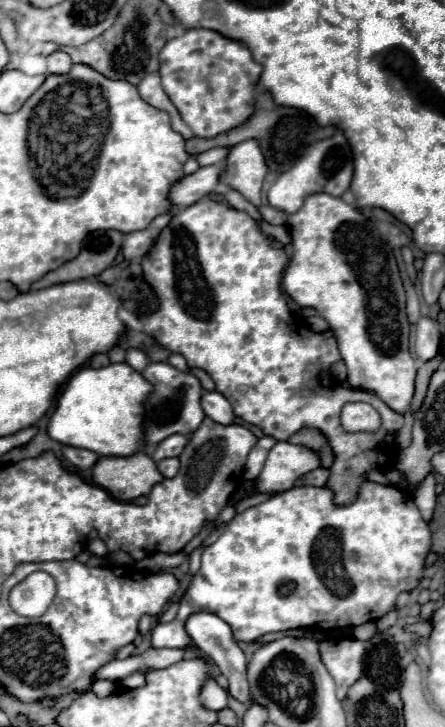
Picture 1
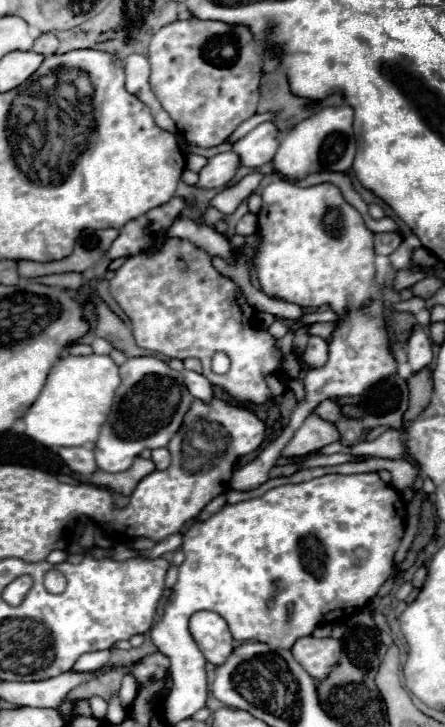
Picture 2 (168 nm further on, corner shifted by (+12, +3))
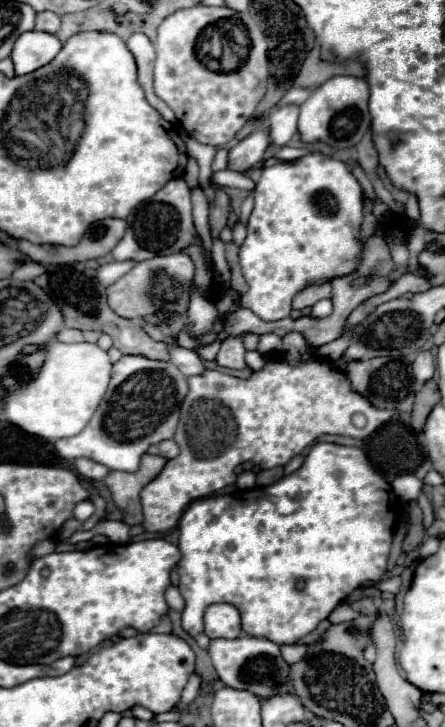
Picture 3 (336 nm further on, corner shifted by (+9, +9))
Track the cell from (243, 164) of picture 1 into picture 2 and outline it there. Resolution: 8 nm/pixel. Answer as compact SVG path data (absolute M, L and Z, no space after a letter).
M264 122L248 132L234 144L234 152L240 154L240 164L248 168L260 168L268 164L280 146L280 130L272 122Z

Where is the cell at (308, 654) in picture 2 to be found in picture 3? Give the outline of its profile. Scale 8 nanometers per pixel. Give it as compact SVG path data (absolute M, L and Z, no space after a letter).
M305 644L281 646L281 652L283 652L283 658L285 658L289 664L295 664L295 662L299 662L299 658L303 658L303 654L307 654L307 646L305 646Z

